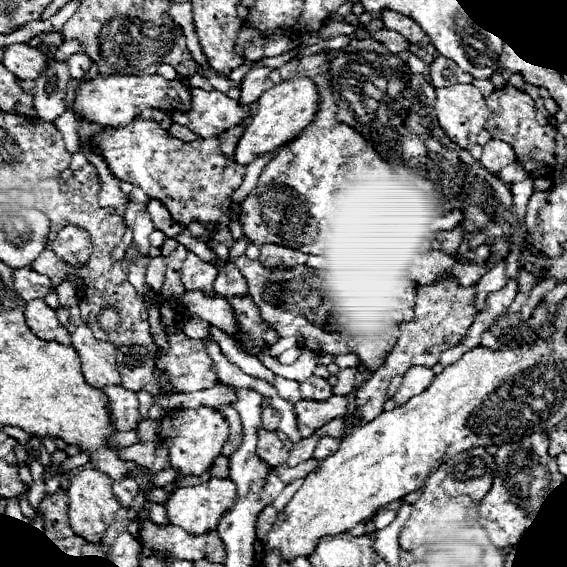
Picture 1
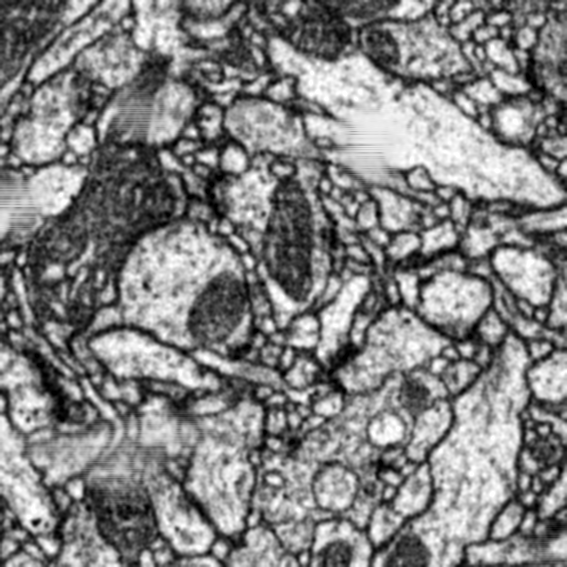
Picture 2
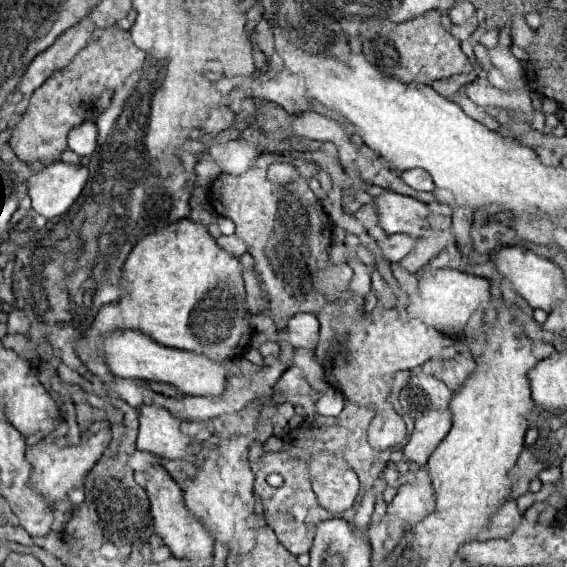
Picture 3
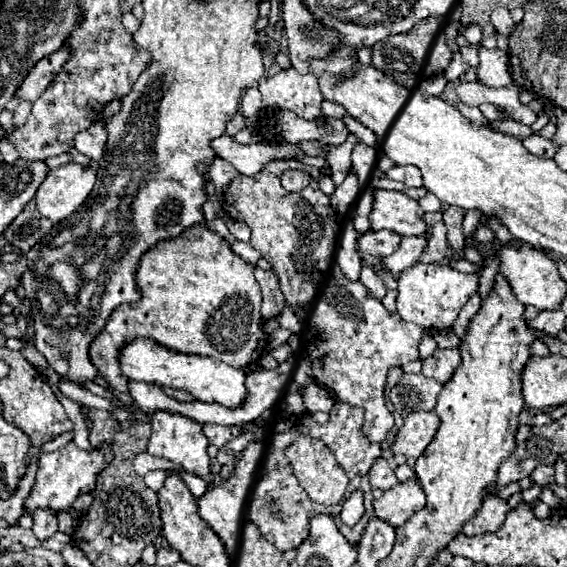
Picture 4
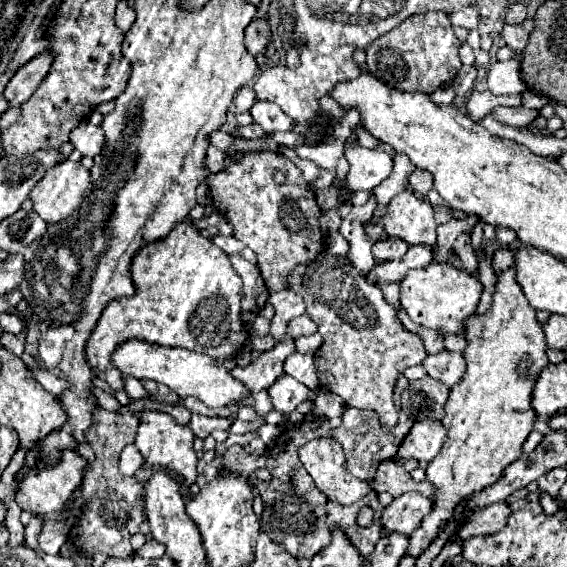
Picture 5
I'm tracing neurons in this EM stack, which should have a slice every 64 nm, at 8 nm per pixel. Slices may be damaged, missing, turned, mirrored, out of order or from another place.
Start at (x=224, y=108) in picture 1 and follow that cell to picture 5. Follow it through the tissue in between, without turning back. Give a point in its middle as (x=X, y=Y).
(x=164, y=444)

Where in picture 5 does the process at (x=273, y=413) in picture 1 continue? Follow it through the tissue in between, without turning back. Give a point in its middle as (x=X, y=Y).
(x=394, y=248)

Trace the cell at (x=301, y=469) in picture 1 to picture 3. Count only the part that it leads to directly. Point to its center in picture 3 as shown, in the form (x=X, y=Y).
(x=463, y=217)

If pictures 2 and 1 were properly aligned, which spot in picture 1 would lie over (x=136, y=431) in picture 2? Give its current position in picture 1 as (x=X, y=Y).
(x=206, y=90)

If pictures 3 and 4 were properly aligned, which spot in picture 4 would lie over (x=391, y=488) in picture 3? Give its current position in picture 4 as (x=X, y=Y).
(x=380, y=484)

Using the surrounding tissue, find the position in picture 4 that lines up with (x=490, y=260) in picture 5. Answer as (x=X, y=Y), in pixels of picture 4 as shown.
(x=481, y=257)

